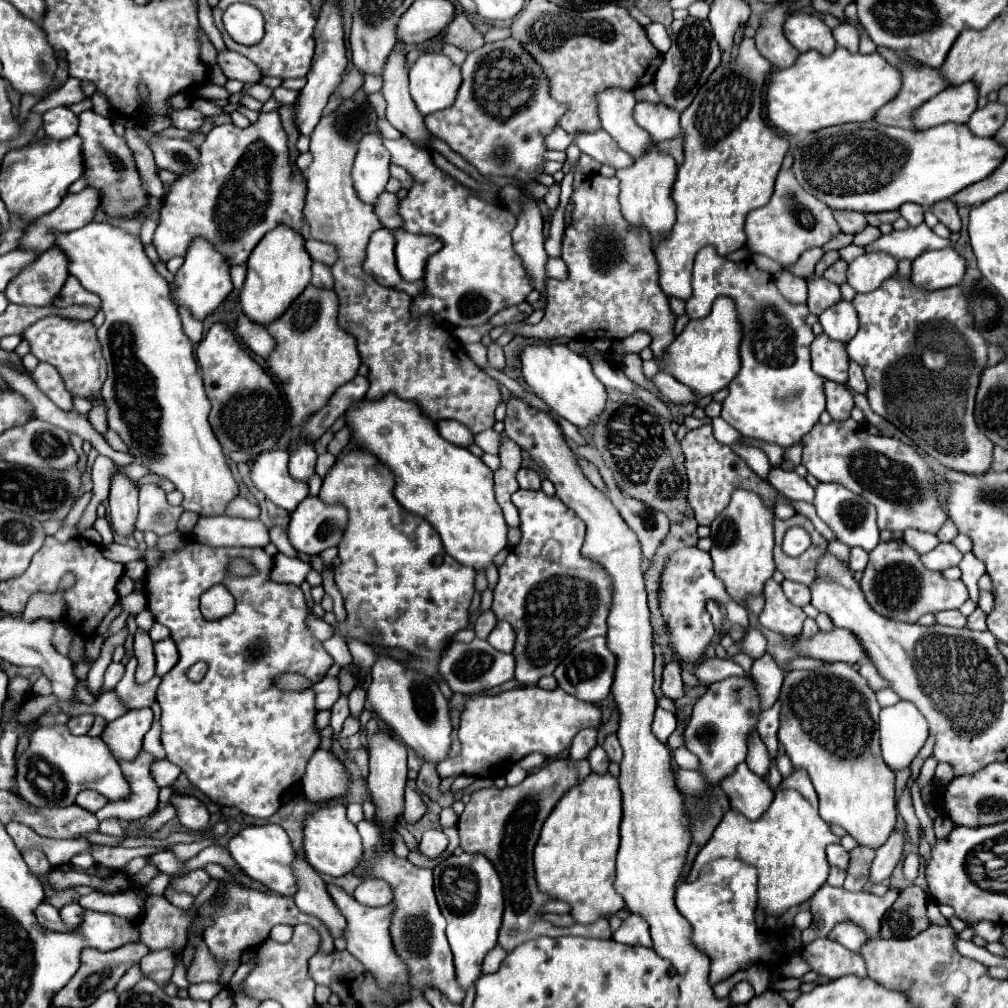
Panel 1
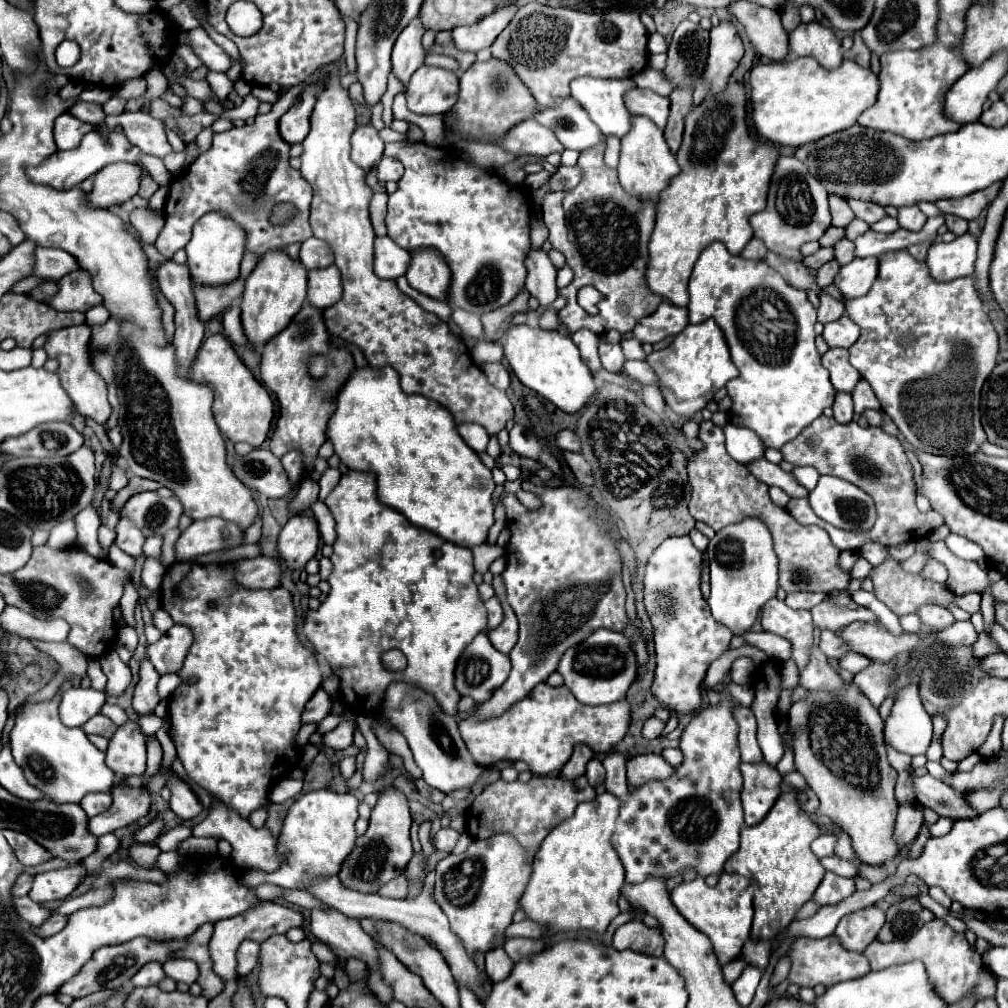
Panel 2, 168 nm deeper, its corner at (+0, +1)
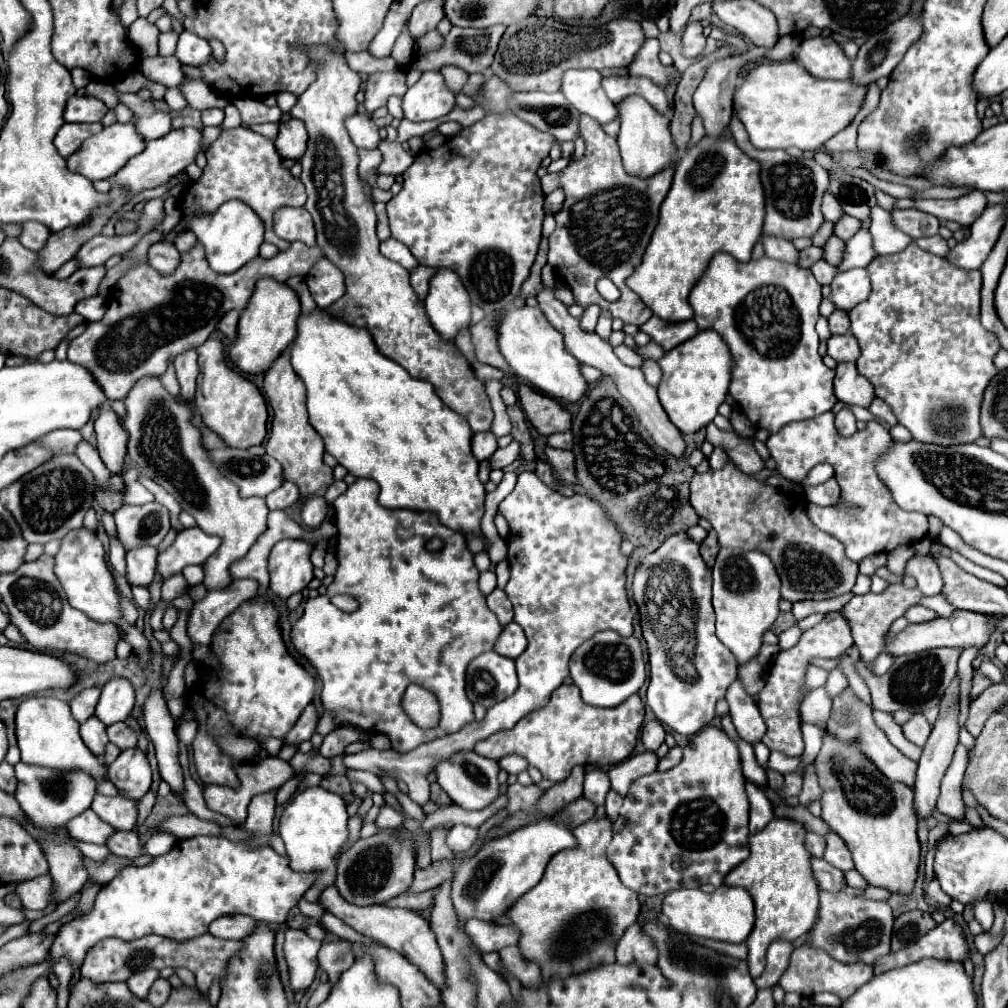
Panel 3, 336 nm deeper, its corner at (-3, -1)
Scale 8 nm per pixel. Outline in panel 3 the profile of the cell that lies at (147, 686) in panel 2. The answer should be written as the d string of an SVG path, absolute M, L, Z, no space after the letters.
M160 687L152 689L144 703L144 725L146 725L146 735L154 745L162 779L170 785L172 793L182 799L184 771L178 761L178 739L174 735L174 717L166 707Z

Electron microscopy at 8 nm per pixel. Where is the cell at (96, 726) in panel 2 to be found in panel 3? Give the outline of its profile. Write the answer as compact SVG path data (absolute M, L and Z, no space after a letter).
M114 723L106 729L106 735L108 735L108 741L118 745L120 749L128 749L128 747L136 747L136 735L134 731L124 725L124 723Z

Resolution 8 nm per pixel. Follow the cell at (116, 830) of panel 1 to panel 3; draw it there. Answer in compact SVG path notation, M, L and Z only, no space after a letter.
M156 833L156 835L152 835L152 837L146 841L144 849L146 849L148 855L158 857L158 855L168 853L168 851L174 847L174 843L176 843L174 835L170 835L170 833Z

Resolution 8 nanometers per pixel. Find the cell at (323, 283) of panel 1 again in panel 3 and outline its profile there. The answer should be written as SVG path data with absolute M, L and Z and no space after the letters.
M320 259L314 265L306 277L306 285L320 309L330 307L344 295L344 275L328 259Z

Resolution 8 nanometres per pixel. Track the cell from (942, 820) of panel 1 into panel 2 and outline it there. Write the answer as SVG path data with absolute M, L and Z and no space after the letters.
M939 817L939 821L933 823L929 831L931 831L931 835L945 835L951 827L953 827L953 819L949 819L949 817Z

